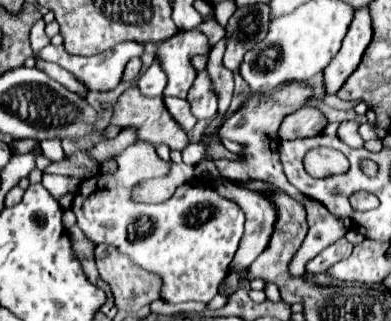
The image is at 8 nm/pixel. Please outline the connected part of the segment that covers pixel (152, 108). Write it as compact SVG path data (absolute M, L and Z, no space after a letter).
M128 88L124 94L120 94L116 106L114 106L114 120L112 124L120 126L120 130L124 128L138 128L138 140L148 142L152 146L160 146L166 144L170 150L184 150L190 142L186 132L178 126L178 122L170 116L170 112L166 110L162 98L146 98L138 92L138 88Z

